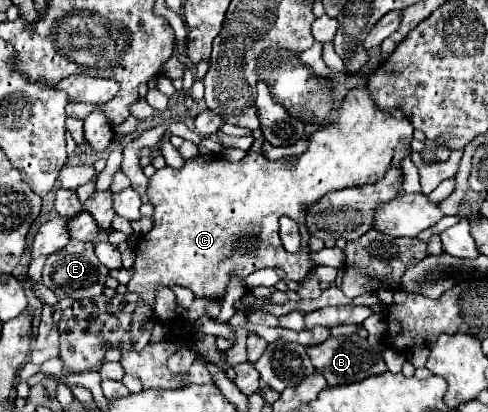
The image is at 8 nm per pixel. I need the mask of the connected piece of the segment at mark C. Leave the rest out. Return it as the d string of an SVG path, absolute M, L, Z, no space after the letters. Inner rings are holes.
M360 85L352 89L342 101L342 113L338 121L334 125L326 125L314 131L308 137L308 149L302 155L270 161L262 153L248 151L248 155L238 163L228 163L220 155L198 155L194 159L188 159L188 163L180 171L172 167L156 171L150 177L146 191L150 203L154 205L154 227L150 233L146 233L146 237L142 237L136 247L134 273L128 283L128 291L140 295L144 303L148 303L148 307L156 303L156 291L160 287L172 289L176 285L196 291L196 297L212 297L216 301L222 301L232 277L244 281L252 271L264 267L280 267L286 273L286 279L300 283L314 269L308 249L310 231L304 223L308 207L312 207L312 203L322 199L322 195L326 195L328 191L376 183L384 177L390 165L400 167L402 157L410 153L412 131L414 127L404 115L400 115L400 111L392 111L386 115L372 103L366 85ZM280 215L288 215L300 225L302 249L296 255L290 255L280 243Z

